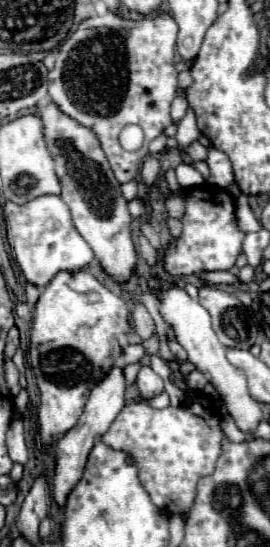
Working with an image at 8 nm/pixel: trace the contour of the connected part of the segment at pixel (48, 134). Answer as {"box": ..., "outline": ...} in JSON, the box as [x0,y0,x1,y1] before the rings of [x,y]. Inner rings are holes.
{"box":[35,101,135,283],"outline":[[[53,101],[35,109],[43,121],[45,145],[55,161],[55,173],[61,183],[61,199],[73,215],[79,235],[89,243],[101,267],[117,281],[125,283],[135,269],[135,245],[131,241],[131,213],[121,195],[119,181],[111,173],[107,155],[103,153],[95,133],[67,117]]]}

